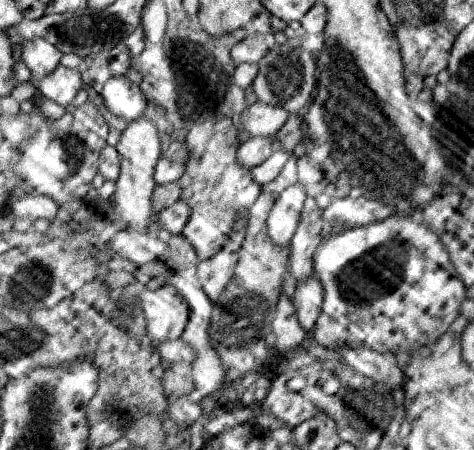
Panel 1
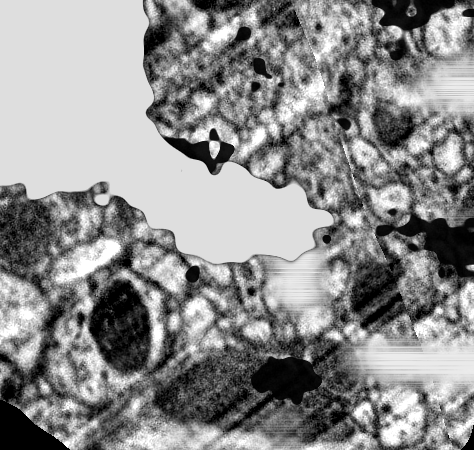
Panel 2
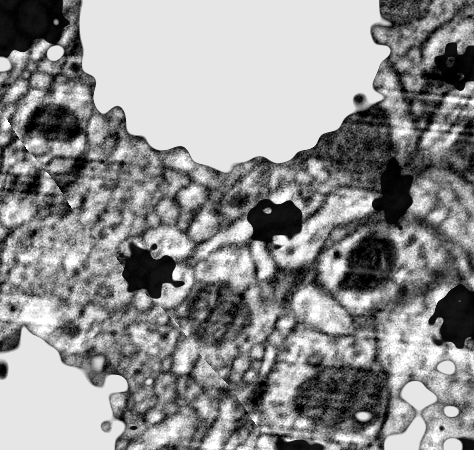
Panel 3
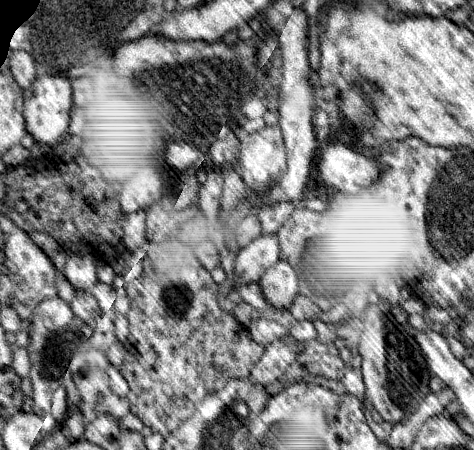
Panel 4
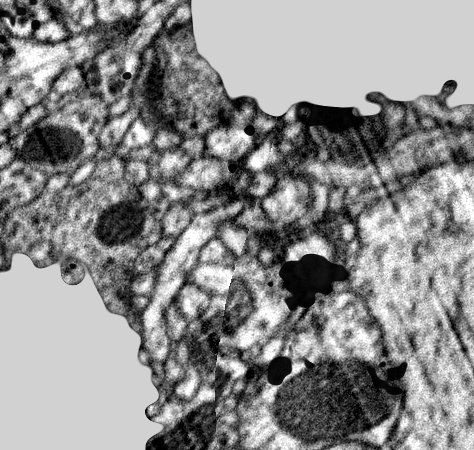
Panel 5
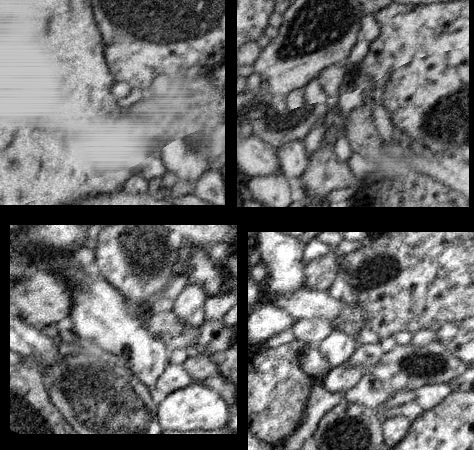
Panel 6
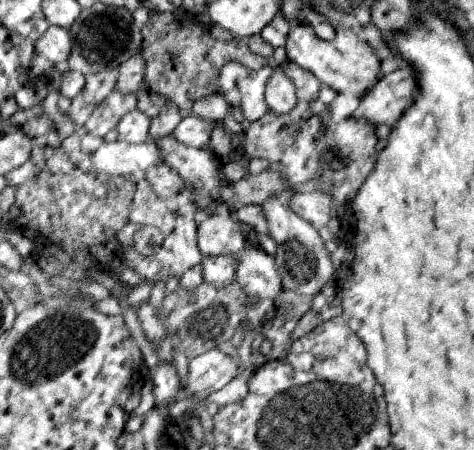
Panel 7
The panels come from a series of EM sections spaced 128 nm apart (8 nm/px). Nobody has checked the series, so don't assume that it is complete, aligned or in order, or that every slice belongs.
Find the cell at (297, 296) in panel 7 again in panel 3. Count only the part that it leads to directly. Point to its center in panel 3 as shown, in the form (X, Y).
(223, 317)

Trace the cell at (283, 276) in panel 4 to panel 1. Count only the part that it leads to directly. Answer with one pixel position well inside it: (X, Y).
(165, 312)

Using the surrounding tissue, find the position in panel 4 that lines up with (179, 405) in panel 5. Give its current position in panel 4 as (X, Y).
(364, 335)

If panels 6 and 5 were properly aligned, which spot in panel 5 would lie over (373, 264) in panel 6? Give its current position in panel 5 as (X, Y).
(121, 229)

